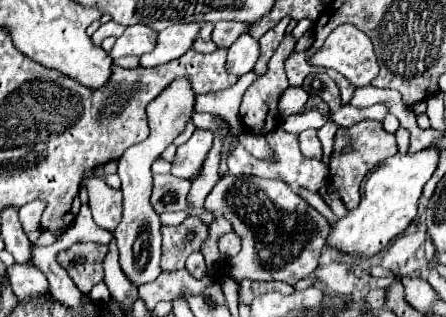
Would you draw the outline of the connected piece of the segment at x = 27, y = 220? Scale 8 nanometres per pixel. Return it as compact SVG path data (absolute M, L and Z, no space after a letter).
M28 202L20 208L20 222L26 234L40 228L40 216L44 212L46 204L44 202Z

